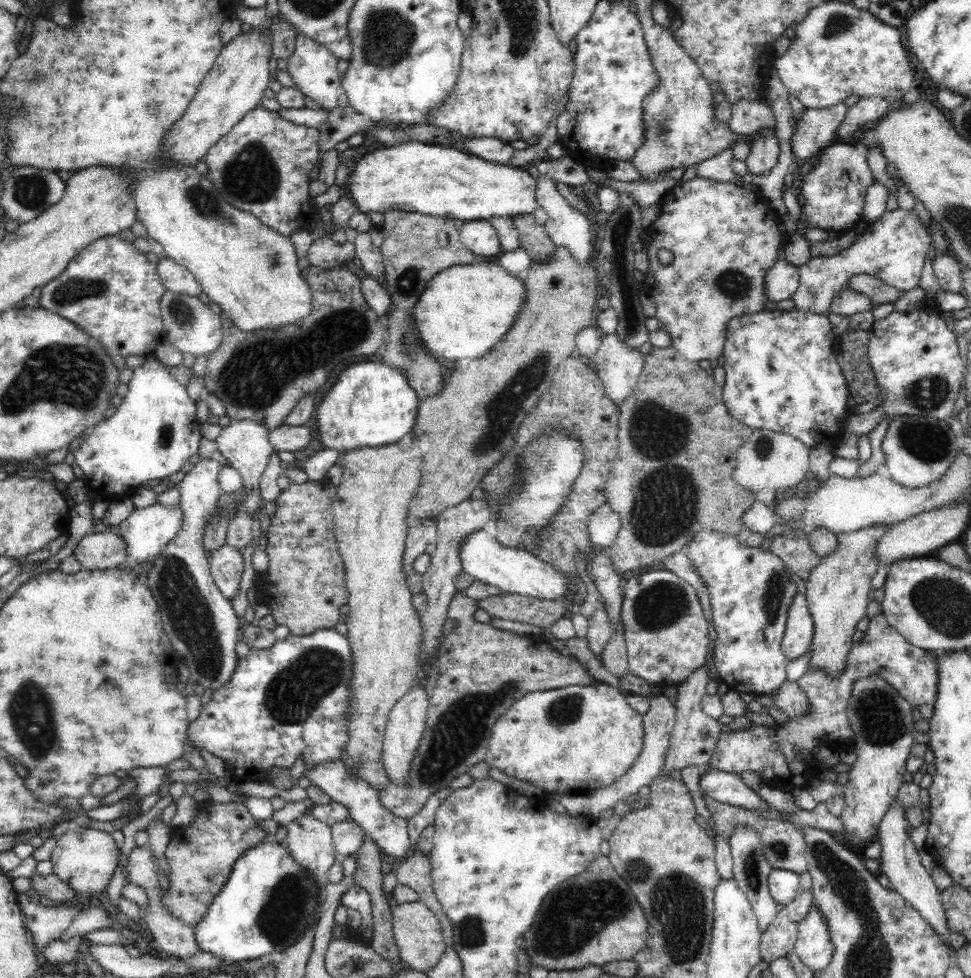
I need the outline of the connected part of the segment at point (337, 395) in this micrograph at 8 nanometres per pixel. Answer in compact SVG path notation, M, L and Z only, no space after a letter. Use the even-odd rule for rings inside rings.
M356 362L340 372L332 388L322 398L316 412L316 436L322 450L338 450L340 454L360 448L380 448L396 444L408 436L418 418L420 400L408 378L388 364Z

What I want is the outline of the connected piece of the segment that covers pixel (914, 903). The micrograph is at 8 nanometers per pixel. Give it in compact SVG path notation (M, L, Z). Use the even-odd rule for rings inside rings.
M896 798L890 806L890 810L884 814L884 820L882 820L882 826L878 830L878 838L880 844L882 844L882 856L880 856L880 874L888 876L888 880L892 882L892 890L896 890L926 922L928 926L938 934L938 938L942 940L942 944L950 950L950 960L954 960L954 946L950 942L950 928L948 928L948 922L946 922L946 908L942 904L942 896L940 896L940 890L936 890L930 874L922 868L920 864L920 856L918 856L918 850L914 848L914 844L910 842L910 834L904 832L904 826L906 826L906 810L904 806L900 804L900 800Z

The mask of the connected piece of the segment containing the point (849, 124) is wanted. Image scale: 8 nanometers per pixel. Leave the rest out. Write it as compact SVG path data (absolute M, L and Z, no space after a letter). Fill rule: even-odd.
M872 98L860 100L856 106L852 106L846 112L842 124L836 130L834 144L844 142L844 140L852 140L856 136L856 132L864 132L870 122L876 122L886 112L888 112L888 104L884 100L876 100L876 98L874 100Z

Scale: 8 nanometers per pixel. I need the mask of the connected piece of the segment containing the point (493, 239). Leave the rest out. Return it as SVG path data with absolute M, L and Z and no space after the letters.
M488 220L466 222L460 230L460 240L478 258L496 256L502 250L502 246L498 242L498 236L496 236L496 230L488 224Z

